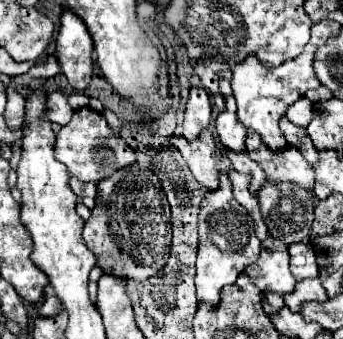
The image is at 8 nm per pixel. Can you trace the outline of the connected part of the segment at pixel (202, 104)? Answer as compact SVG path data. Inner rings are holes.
M191 87L183 121L183 137L187 141L195 141L199 133L209 125L209 117L211 117L211 103L207 91Z

